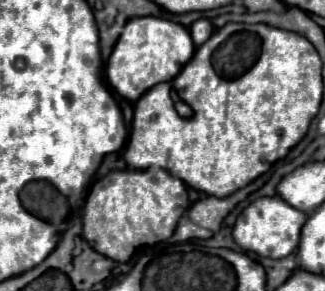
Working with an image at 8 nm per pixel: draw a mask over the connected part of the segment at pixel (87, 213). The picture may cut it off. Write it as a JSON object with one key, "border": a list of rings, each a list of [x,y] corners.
{"border":[[[113,170],[91,186],[83,210],[82,236],[99,254],[127,262],[135,248],[167,240],[187,206],[187,186],[167,170]]]}

